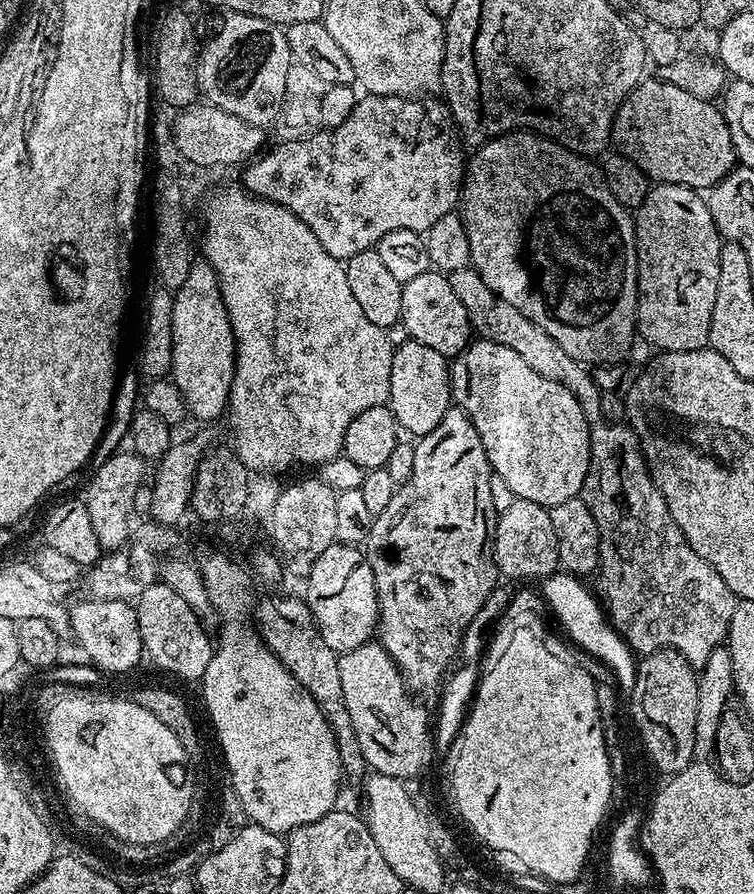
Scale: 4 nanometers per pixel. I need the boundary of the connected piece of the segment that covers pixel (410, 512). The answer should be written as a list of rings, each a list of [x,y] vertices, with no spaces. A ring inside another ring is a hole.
[[[449,406],[446,414],[442,414],[442,422],[438,422],[434,430],[430,430],[425,436],[415,441],[414,470],[410,470],[410,478],[406,478],[406,482],[397,487],[390,506],[386,506],[386,510],[382,510],[382,514],[378,514],[370,526],[370,534],[366,541],[366,559],[370,570],[374,570],[374,586],[378,594],[378,610],[380,611],[378,642],[390,654],[392,661],[400,667],[400,673],[404,675],[404,683],[407,684],[408,691],[413,694],[437,691],[442,677],[449,671],[448,660],[454,659],[455,661],[461,651],[464,631],[470,626],[475,614],[482,608],[487,596],[495,590],[498,583],[496,562],[492,558],[490,535],[498,515],[494,510],[494,502],[490,502],[490,478],[493,474],[492,467],[488,465],[486,450],[482,446],[482,438],[478,438],[478,430],[474,430],[474,422],[470,422],[467,412],[462,411],[459,406]]]

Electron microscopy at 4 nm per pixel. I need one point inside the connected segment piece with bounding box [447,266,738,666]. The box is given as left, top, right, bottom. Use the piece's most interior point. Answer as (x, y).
(661, 594)

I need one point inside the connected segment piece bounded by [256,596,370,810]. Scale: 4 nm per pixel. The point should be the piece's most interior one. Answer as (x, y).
(286, 624)

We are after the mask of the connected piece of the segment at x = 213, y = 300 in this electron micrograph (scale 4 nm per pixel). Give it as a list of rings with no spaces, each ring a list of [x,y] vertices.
[[[203,258],[193,259],[186,282],[172,298],[172,370],[170,379],[178,386],[185,409],[200,420],[216,420],[225,415],[236,369],[236,338],[224,305],[218,274]]]

